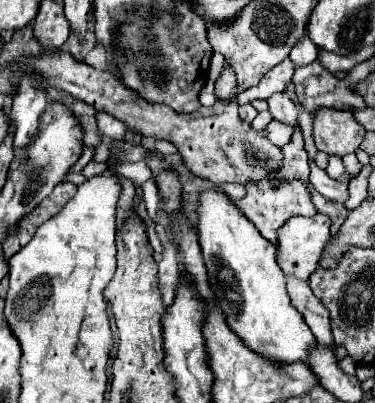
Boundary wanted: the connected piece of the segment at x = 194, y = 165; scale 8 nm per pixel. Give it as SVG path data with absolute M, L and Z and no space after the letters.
M45 52L31 60L21 60L25 64L23 74L37 72L45 82L69 92L73 98L91 104L99 112L109 112L121 120L129 132L139 132L141 136L153 136L169 140L177 146L183 156L185 166L199 178L213 184L249 184L253 180L263 180L271 170L281 168L283 152L279 146L271 144L263 130L251 130L251 124L241 120L237 114L237 94L229 100L217 100L211 108L197 108L191 114L177 114L161 104L147 104L139 100L133 90L125 88L117 74L101 72L85 62L77 62L69 52Z

